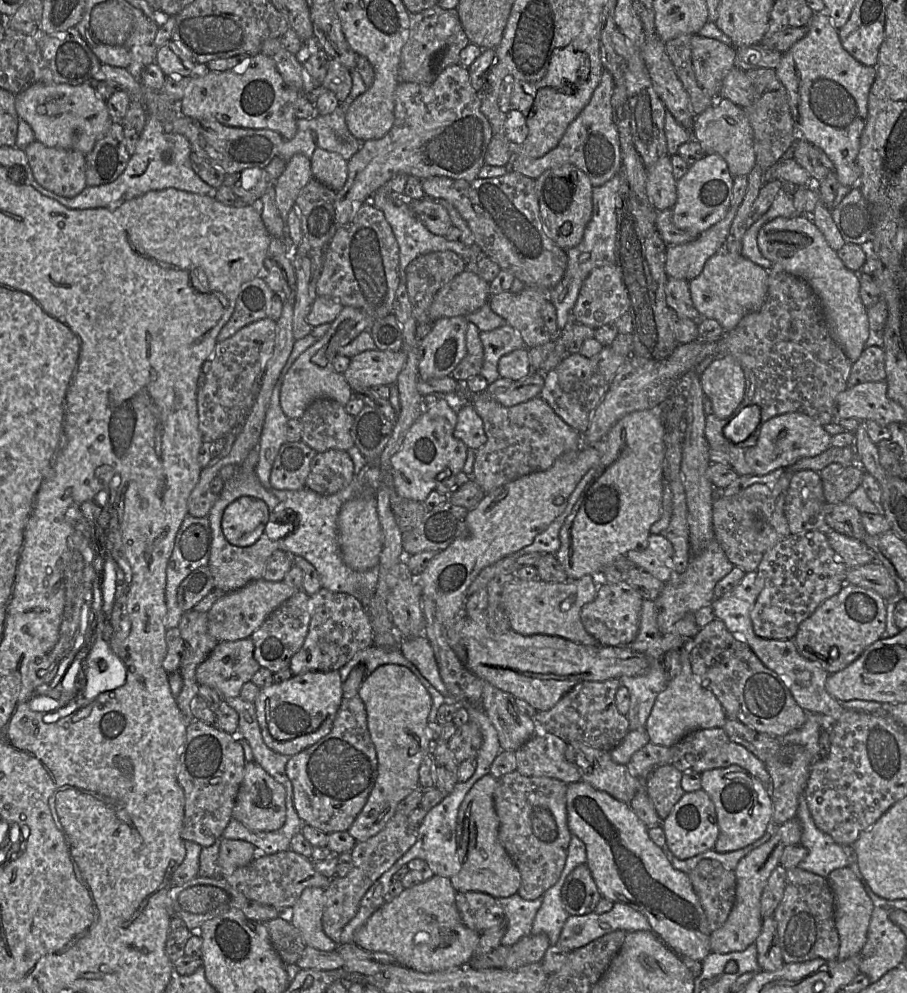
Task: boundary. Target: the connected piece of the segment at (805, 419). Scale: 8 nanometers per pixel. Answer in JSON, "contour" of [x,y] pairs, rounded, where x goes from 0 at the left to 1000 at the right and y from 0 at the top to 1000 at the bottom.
{"contour":[[[886,416],[862,417],[838,427],[835,446],[821,451],[822,465],[831,478],[845,478],[858,471],[868,471],[882,462],[906,457],[916,449],[916,441],[906,428]]]}

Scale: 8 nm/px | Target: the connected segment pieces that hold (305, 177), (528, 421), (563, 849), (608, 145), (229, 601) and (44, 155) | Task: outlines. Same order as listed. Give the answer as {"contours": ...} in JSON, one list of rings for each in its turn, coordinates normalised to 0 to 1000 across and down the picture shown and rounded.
{"contours":[[[[327,154],[321,158],[311,175],[300,184],[303,189],[304,207],[313,224],[331,192],[344,179],[342,160]]],[[[507,387],[505,397],[509,405],[518,405],[533,422],[537,439],[536,446],[526,453],[520,482],[534,493],[540,496],[576,479],[601,474],[621,457],[638,452],[642,449],[642,437],[633,433],[619,422],[606,408],[596,400],[590,400],[580,405],[557,410],[542,402],[536,394],[519,397]]],[[[571,776],[551,782],[545,796],[550,825],[549,844],[574,880],[571,900],[579,906],[600,901],[617,884],[631,840],[625,824],[626,790],[604,782],[582,782]]],[[[665,69],[663,82],[649,104],[626,127],[615,146],[596,159],[566,156],[566,160],[557,168],[590,181],[604,170],[630,165],[648,177],[654,188],[666,186],[684,174],[686,167],[682,136],[675,119],[676,90],[676,79]]],[[[290,582],[277,585],[267,592],[249,597],[228,616],[229,636],[240,646],[260,646],[276,642],[295,620],[329,593],[313,585],[294,585]]],[[[41,141],[26,152],[39,181],[47,189],[80,199],[96,187],[95,162],[90,153],[52,148]]]]}

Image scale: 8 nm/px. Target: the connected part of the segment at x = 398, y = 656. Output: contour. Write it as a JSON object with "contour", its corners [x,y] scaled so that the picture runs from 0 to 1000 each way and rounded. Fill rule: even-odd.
{"contour":[[[409,650],[398,656],[395,656],[388,664],[378,672],[374,674],[376,685],[379,687],[386,677],[394,670],[401,670],[404,681],[412,677],[418,671],[427,669],[439,669],[451,673],[465,687],[469,687],[469,683],[451,665],[447,663],[442,654],[440,653],[419,653],[413,650]]]}

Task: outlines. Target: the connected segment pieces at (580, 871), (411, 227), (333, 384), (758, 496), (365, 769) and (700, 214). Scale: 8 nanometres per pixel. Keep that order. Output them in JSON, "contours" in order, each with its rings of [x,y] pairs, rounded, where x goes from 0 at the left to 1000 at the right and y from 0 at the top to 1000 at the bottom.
{"contours":[[[[647,870],[635,873],[620,893],[620,906],[627,921],[645,921],[656,916],[664,901]]],[[[427,187],[418,189],[408,199],[408,204],[419,210],[427,224],[431,228],[436,241],[440,249],[440,273],[441,282],[448,281],[448,270],[453,263],[463,257],[481,253],[499,253],[508,258],[513,264],[526,263],[533,255],[528,249],[523,247],[514,247],[508,243],[496,243],[491,238],[483,238],[475,235],[467,226],[454,215],[449,204],[436,204],[432,200],[432,192]]],[[[379,309],[365,325],[361,335],[336,352],[315,376],[309,392],[309,409],[319,422],[331,422],[343,405],[351,401],[363,401],[380,409],[389,400],[389,393],[378,377],[369,374],[367,362],[373,352],[385,346],[399,333],[407,332],[413,322],[400,312]]],[[[867,474],[854,485],[830,487],[809,499],[792,499],[785,509],[787,543],[802,563],[821,576],[834,575],[842,558],[872,536],[864,517],[870,486],[877,475]]],[[[396,700],[378,703],[365,736],[346,750],[321,761],[315,770],[329,822],[361,840],[386,834],[412,793],[416,776],[416,758]]],[[[778,155],[774,160],[762,166],[757,174],[746,182],[746,202],[741,209],[741,224],[755,234],[774,236],[796,222],[805,207],[808,194],[809,178],[804,173],[800,162],[792,155]]]]}

